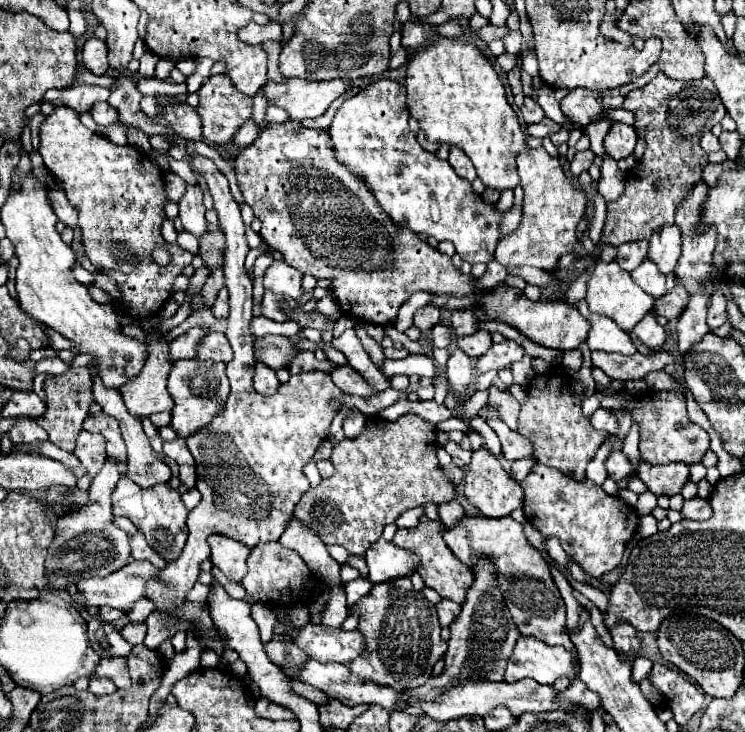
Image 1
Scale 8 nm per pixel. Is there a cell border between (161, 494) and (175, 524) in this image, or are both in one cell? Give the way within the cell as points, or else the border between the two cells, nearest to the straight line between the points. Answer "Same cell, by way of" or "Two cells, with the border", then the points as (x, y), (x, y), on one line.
Same cell, by way of (174, 509)

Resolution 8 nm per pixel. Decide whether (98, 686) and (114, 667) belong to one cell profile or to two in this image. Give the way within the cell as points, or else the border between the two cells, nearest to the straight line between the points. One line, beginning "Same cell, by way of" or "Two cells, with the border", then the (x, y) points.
Two cells, with the border (90, 679), (98, 677), (108, 678), (109, 680), (112, 680), (115, 683), (115, 686), (118, 689)

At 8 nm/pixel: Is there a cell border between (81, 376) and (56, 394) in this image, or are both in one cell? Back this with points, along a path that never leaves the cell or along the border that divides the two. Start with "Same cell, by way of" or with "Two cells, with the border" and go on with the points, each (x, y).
Same cell, by way of (69, 385)

